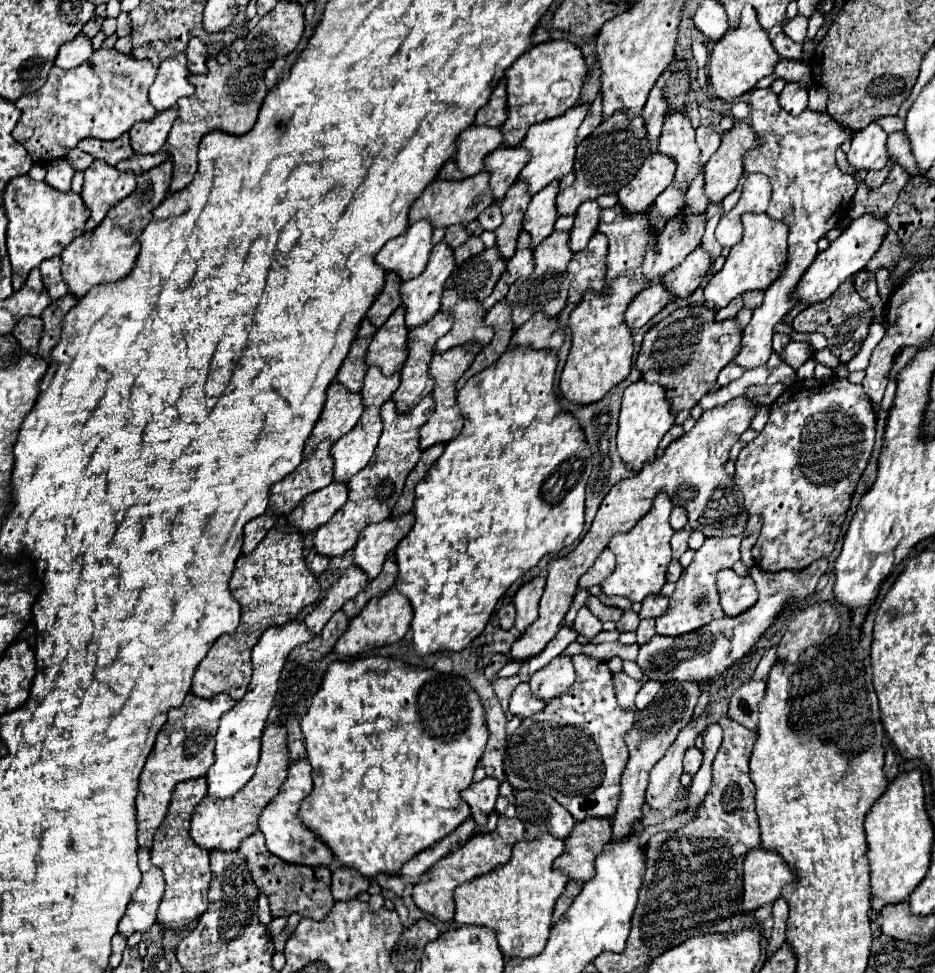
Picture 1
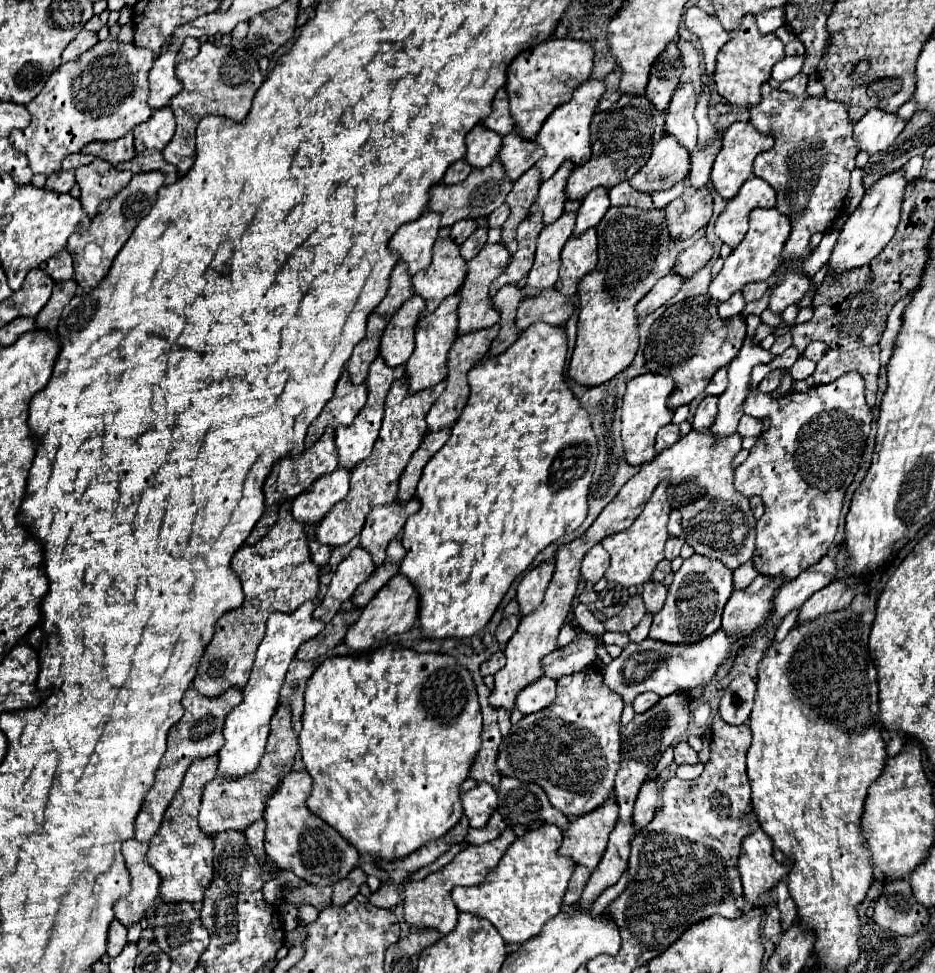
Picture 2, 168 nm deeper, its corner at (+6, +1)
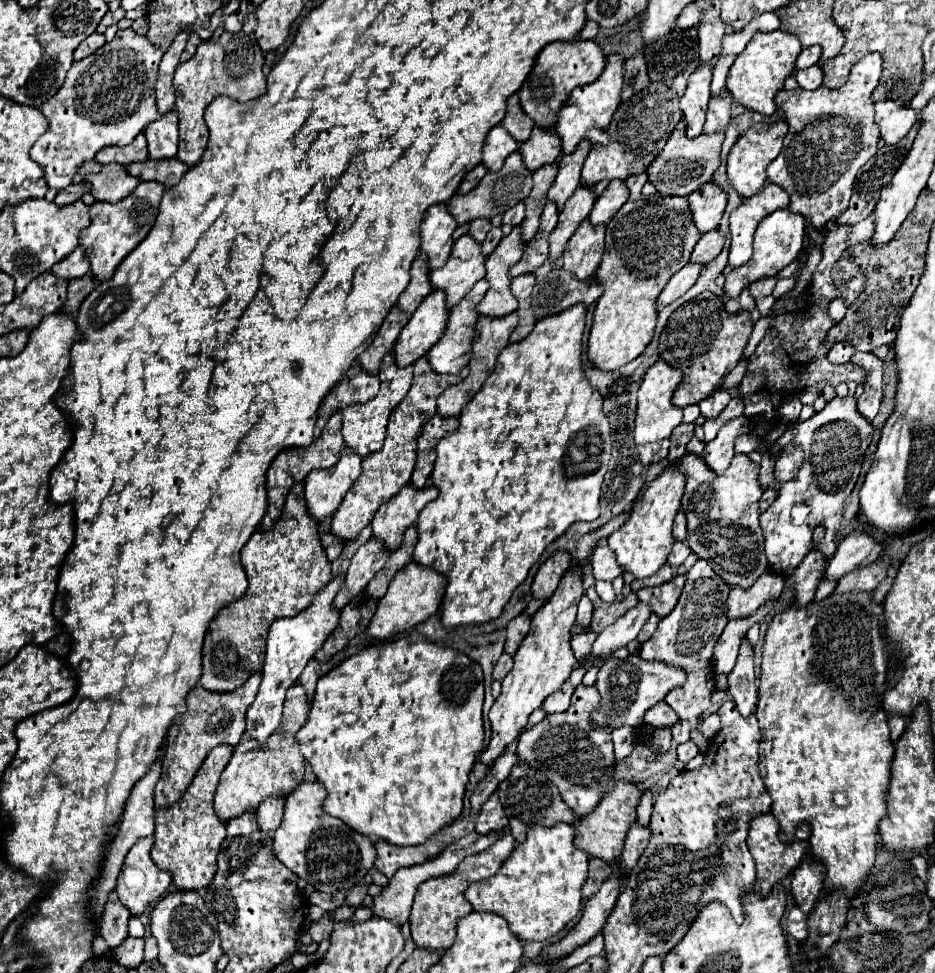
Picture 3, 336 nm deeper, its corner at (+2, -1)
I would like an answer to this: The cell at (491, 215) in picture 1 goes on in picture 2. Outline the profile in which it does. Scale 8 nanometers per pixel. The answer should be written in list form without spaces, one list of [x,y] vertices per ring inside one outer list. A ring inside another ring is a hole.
[[[502,204],[500,208],[496,208],[496,210],[488,216],[488,224],[490,224],[490,228],[498,228],[498,226],[502,226],[502,224],[508,220],[508,214],[510,214],[510,206],[508,206],[508,204]]]

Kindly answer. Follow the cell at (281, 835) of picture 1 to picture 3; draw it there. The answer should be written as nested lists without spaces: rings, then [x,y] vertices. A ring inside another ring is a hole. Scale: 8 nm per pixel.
[[[302,782],[286,796],[282,824],[274,832],[274,854],[296,876],[326,894],[348,892],[374,866],[376,850],[370,838],[358,834],[342,820],[322,812],[326,788],[320,782]]]

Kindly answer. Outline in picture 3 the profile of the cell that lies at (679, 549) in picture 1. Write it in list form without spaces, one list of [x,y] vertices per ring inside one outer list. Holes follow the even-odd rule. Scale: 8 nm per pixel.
[[[674,542],[672,552],[670,552],[670,556],[668,556],[668,564],[670,564],[672,568],[680,566],[680,564],[688,558],[690,552],[692,552],[692,550],[690,550],[690,546],[688,546],[686,542]]]

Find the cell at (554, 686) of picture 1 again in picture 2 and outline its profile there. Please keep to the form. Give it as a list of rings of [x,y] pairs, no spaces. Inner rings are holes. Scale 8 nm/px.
[[[582,632],[568,646],[558,648],[556,652],[548,654],[542,662],[544,664],[544,676],[562,678],[566,674],[580,672],[586,666],[594,664],[596,648],[600,644],[600,638],[602,636],[598,636],[598,634]]]

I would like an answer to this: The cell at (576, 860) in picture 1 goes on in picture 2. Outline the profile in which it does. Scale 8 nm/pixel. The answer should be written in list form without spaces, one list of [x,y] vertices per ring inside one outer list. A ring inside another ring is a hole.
[[[610,796],[598,810],[576,818],[564,832],[564,842],[560,846],[562,856],[570,856],[576,864],[582,864],[594,870],[606,850],[608,836],[614,830],[618,820],[618,804]]]

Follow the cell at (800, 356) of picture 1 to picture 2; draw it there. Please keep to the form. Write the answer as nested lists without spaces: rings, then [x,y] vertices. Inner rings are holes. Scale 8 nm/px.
[[[812,342],[808,348],[806,348],[806,358],[808,360],[814,360],[814,362],[818,362],[822,356],[824,356],[824,352],[828,350],[828,346],[824,344],[824,342]]]

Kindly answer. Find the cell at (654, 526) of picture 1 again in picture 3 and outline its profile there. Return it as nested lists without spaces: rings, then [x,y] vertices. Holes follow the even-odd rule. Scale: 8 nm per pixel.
[[[672,468],[668,472],[662,472],[654,482],[650,482],[642,490],[642,494],[638,496],[638,500],[634,504],[630,520],[620,530],[616,530],[614,534],[610,534],[606,538],[608,548],[616,552],[618,566],[622,566],[624,572],[634,574],[636,580],[644,580],[644,578],[656,574],[660,570],[660,566],[666,564],[666,556],[670,554],[670,548],[674,544],[672,520],[674,520],[676,512],[680,510],[684,482],[686,482],[686,478],[680,470]]]

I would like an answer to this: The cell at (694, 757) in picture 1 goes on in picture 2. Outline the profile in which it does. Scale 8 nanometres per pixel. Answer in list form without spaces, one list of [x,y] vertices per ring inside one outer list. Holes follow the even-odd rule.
[[[680,740],[674,746],[674,762],[676,764],[696,764],[698,762],[698,754],[688,746],[686,740]]]

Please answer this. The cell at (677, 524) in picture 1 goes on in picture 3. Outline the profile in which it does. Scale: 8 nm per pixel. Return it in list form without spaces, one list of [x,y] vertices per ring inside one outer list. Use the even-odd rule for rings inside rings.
[[[678,512],[678,514],[676,514],[672,534],[674,534],[676,540],[684,540],[684,538],[686,538],[686,518],[684,518],[684,512]]]

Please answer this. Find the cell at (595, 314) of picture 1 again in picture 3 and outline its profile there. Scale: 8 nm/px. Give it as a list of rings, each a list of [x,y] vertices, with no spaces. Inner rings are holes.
[[[644,196],[640,200],[628,200],[616,216],[606,224],[606,248],[596,278],[604,288],[596,302],[592,330],[588,336],[588,360],[602,372],[612,372],[634,360],[652,340],[656,326],[656,298],[666,282],[688,264],[688,258],[696,246],[700,232],[694,228],[686,198],[678,196]]]

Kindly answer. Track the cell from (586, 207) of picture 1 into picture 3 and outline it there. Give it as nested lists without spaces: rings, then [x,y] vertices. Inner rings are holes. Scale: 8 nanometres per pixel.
[[[612,180],[606,190],[596,198],[594,208],[588,216],[590,222],[598,224],[606,224],[610,222],[610,218],[620,210],[620,206],[628,200],[628,188],[622,180]]]

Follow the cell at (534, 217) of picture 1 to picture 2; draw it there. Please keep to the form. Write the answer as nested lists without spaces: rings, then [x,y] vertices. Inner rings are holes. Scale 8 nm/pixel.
[[[566,160],[558,168],[554,178],[544,180],[542,186],[540,186],[534,210],[544,214],[542,220],[544,220],[546,226],[556,222],[560,218],[560,214],[564,212],[564,204],[566,204],[566,192],[564,190],[566,190],[566,182],[568,182],[568,176],[570,176],[572,170],[574,170],[574,162]]]

